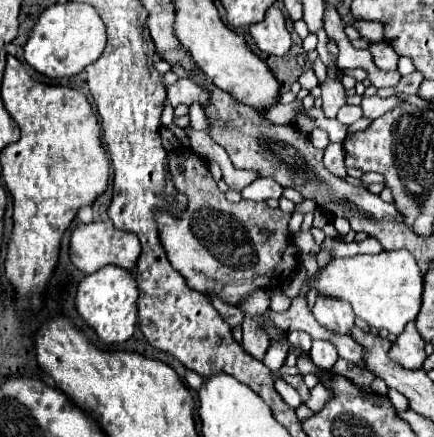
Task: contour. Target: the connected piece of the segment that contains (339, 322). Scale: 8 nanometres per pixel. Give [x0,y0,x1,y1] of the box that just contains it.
[313,295,355,335]

